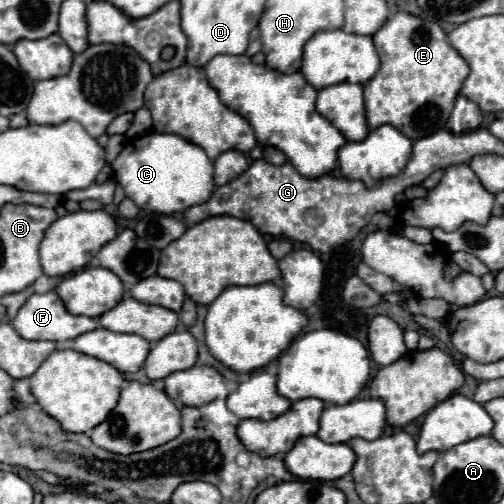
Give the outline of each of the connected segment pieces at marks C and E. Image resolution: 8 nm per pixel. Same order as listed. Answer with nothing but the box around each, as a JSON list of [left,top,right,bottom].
[[111,132,215,214],[363,12,469,140]]

